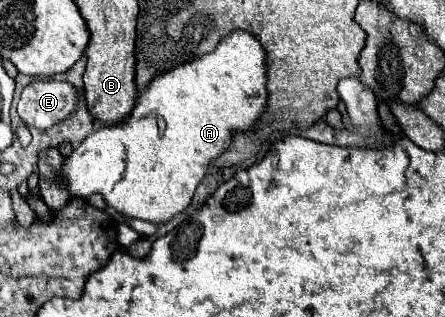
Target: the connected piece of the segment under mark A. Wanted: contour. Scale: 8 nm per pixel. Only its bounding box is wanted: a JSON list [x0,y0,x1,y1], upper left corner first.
[57,31,267,223]

